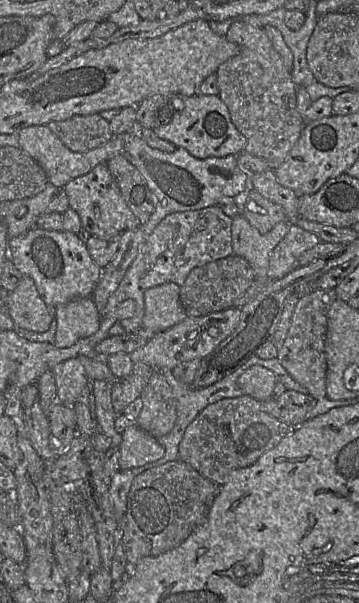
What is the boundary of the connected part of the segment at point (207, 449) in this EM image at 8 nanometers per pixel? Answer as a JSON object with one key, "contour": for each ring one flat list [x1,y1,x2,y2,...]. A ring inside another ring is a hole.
{"contour":[[252,397,222,399,207,406,188,426,179,444,179,460,206,479,223,486,233,471,253,465,294,428,265,413,260,402]]}

